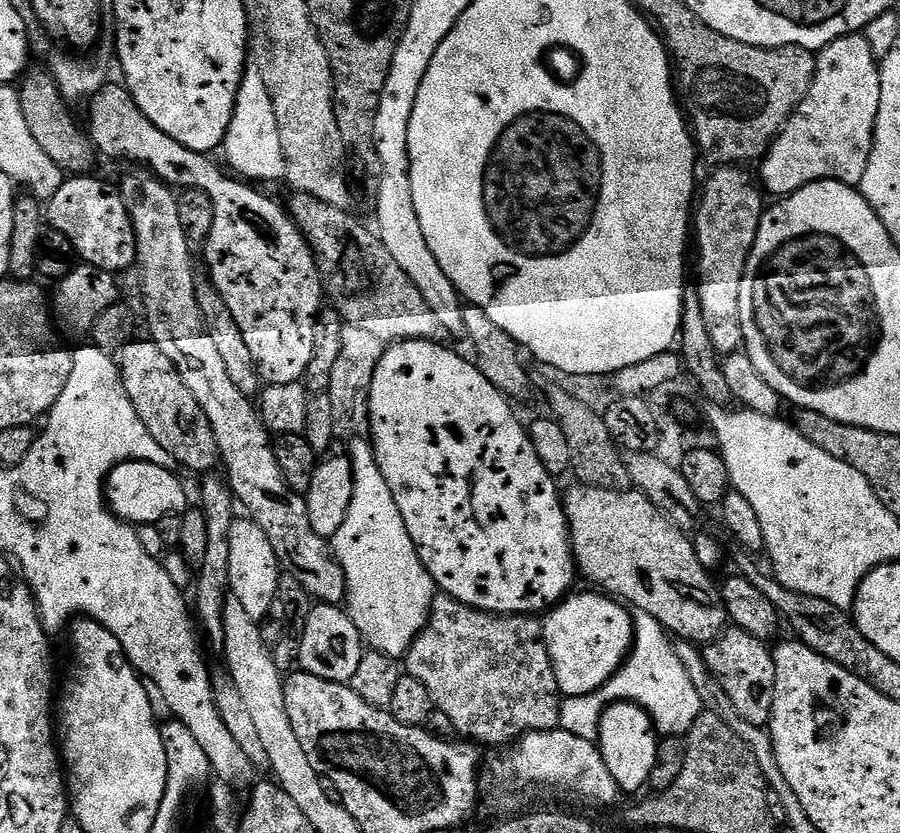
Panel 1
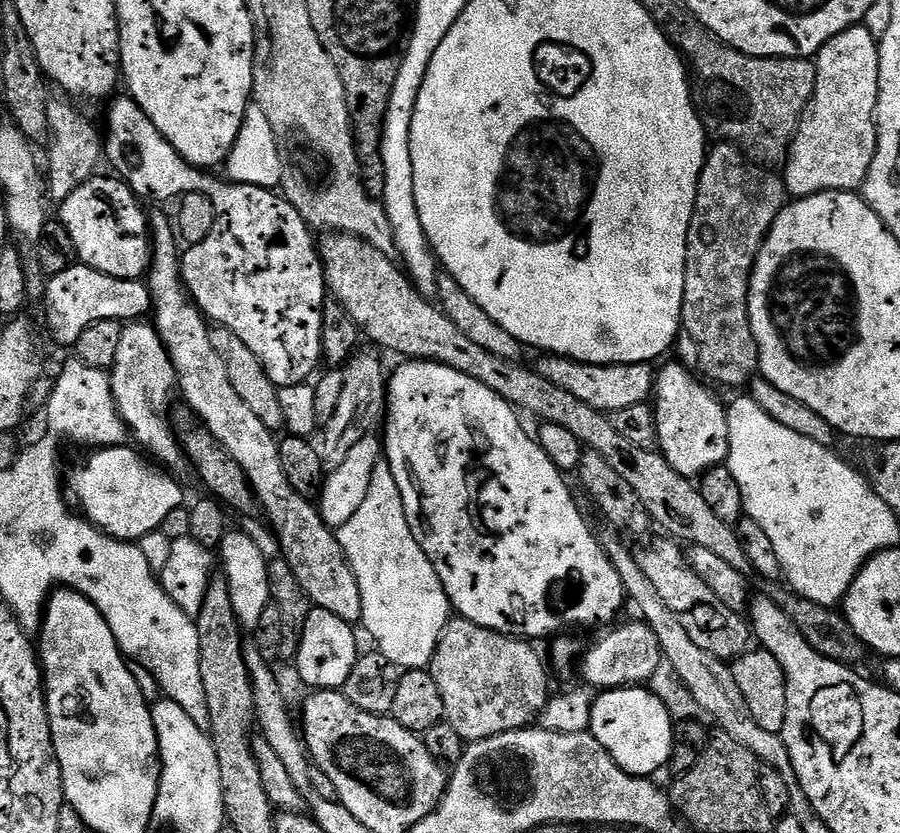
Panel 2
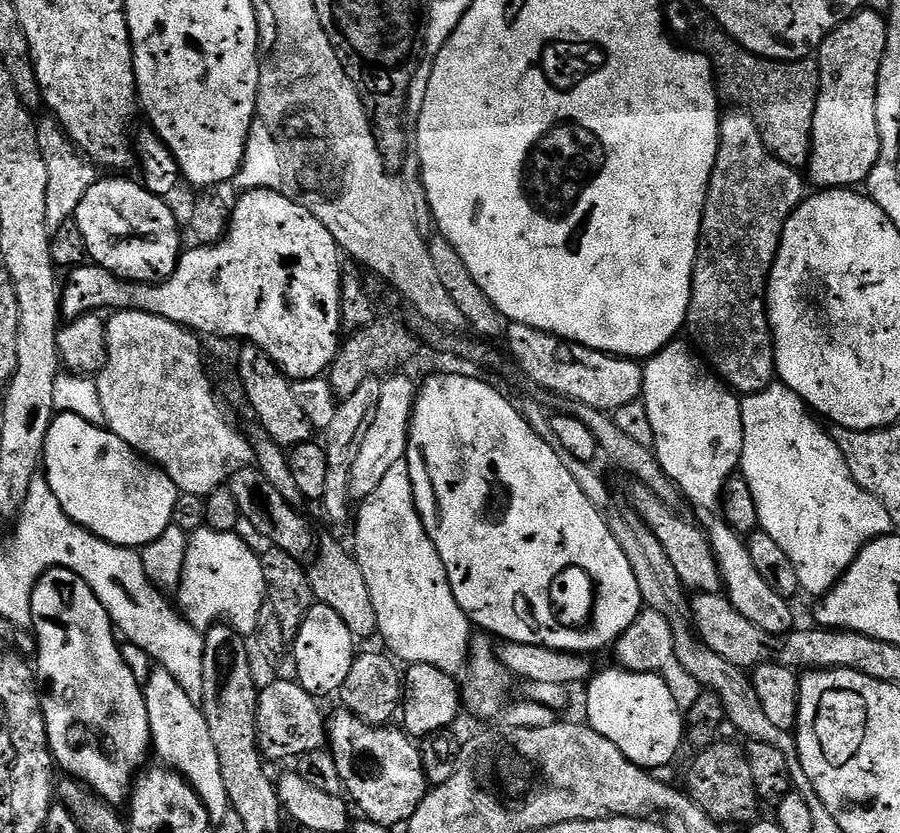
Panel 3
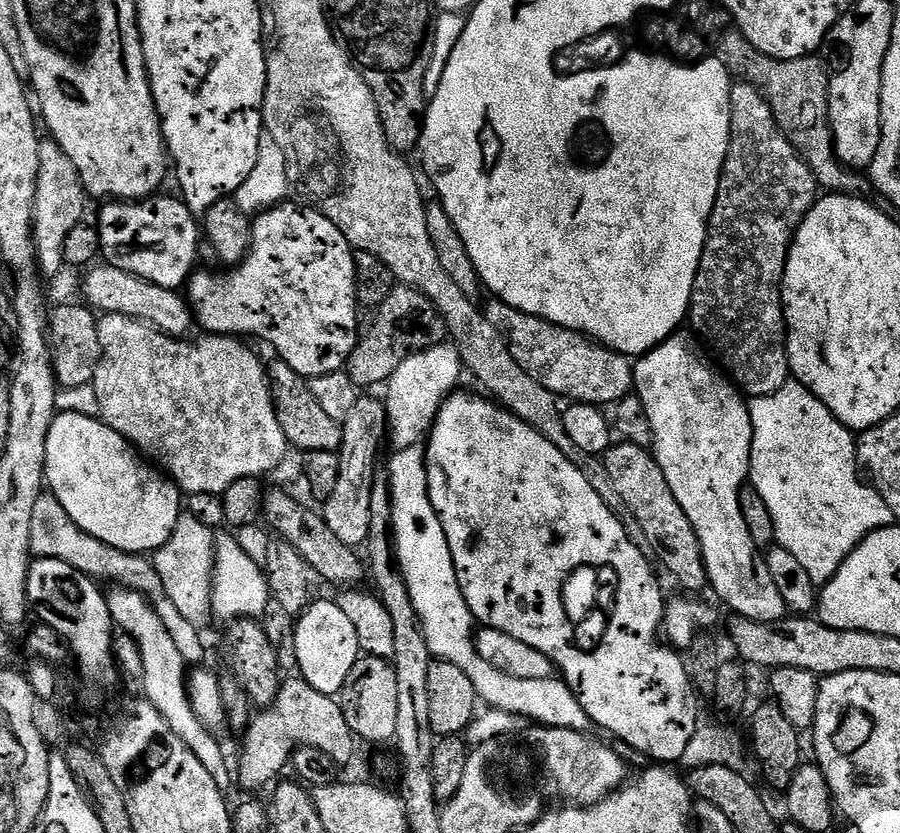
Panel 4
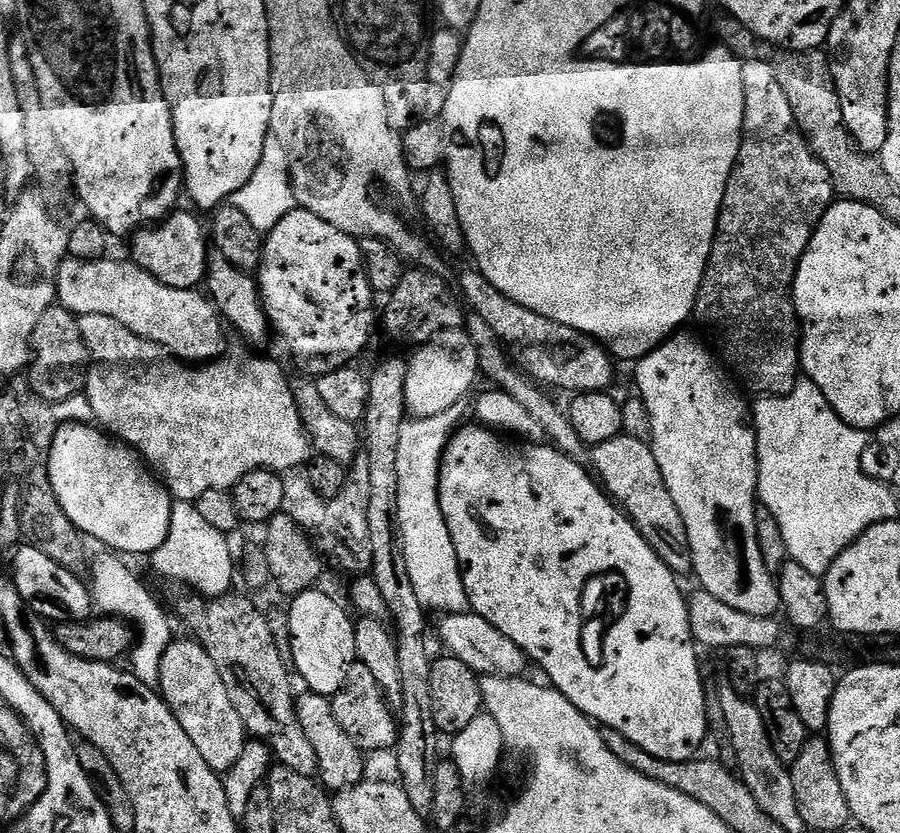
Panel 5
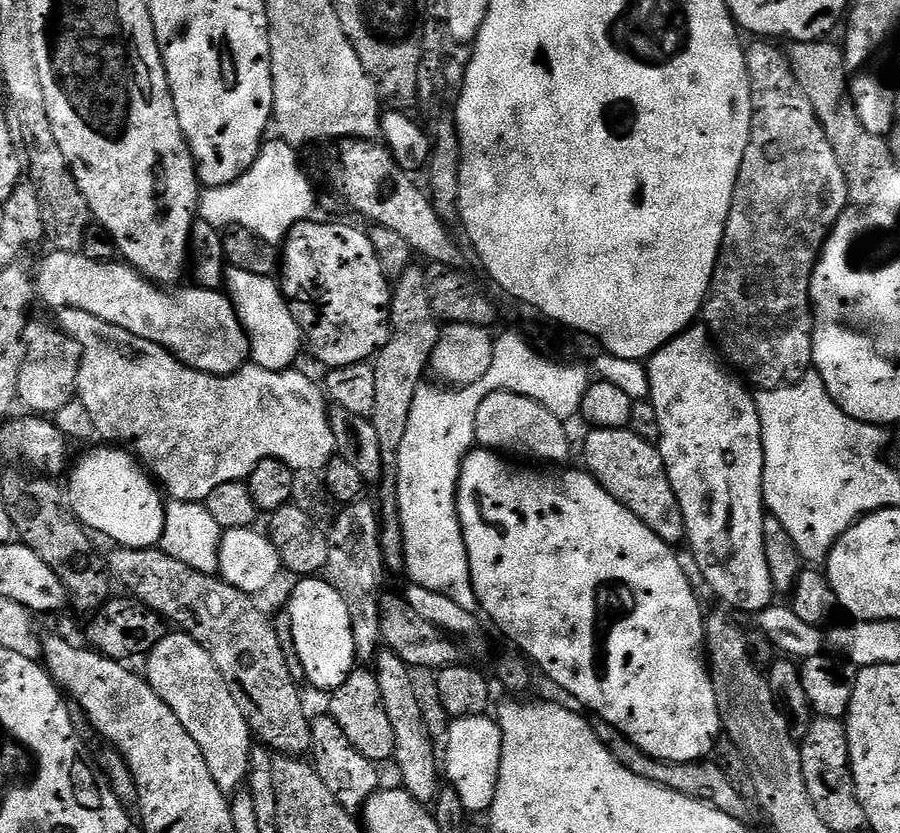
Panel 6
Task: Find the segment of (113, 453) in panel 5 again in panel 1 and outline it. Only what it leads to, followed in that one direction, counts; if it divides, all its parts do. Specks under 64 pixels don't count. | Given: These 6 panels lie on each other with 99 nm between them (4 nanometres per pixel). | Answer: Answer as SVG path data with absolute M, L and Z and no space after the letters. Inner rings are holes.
M127 460L118 464L108 473L106 481L106 503L113 516L125 524L139 526L156 524L158 518L180 516L189 511L188 496L184 493L184 484L172 473L171 467L151 464L141 460Z

